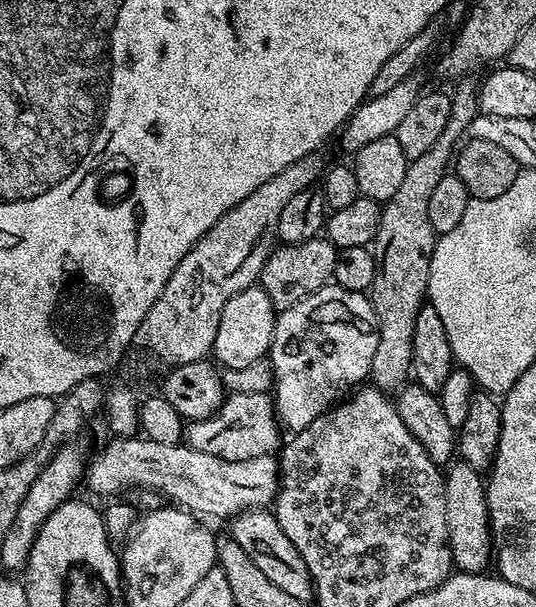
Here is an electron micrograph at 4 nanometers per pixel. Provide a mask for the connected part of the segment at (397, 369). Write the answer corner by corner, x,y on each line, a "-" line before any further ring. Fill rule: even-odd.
462,78
453,85
454,92
449,93
448,126
444,126
444,134
436,138
436,144
428,150
428,154
420,154
420,158
407,163
404,182
400,182
396,194
382,204
380,226
372,245
376,278
368,293
378,319
378,345
376,355
372,357
368,380
373,387
387,394
397,393
412,376
412,333
416,326
416,314
420,314
428,300
426,287
436,243
436,233
428,218
428,202
440,178
447,176
460,141
467,135
474,116
479,114
479,87
479,81
474,81
474,78

